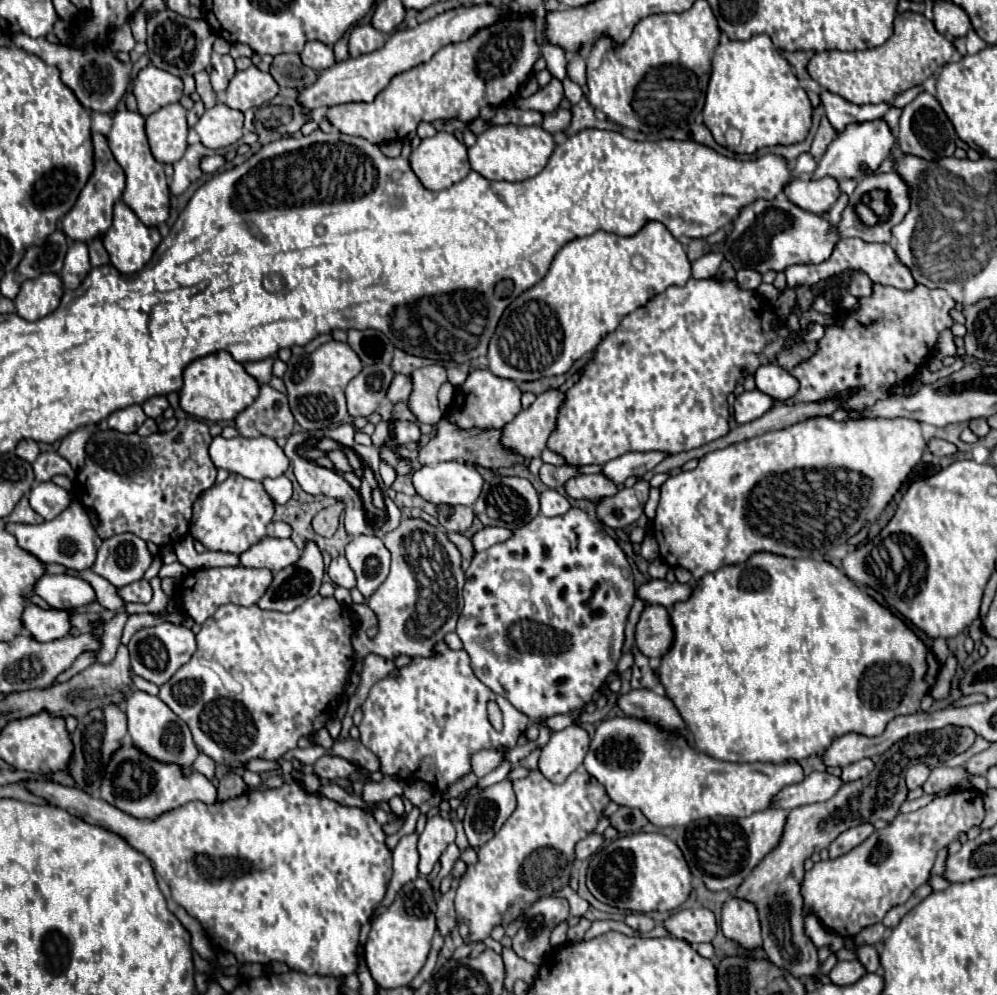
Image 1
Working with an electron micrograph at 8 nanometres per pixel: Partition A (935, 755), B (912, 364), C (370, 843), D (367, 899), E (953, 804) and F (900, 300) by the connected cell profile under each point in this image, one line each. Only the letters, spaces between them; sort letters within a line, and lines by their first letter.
A
B F
C D
E

